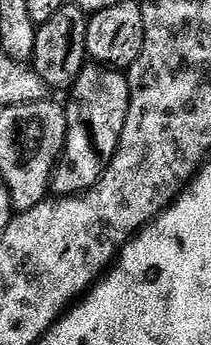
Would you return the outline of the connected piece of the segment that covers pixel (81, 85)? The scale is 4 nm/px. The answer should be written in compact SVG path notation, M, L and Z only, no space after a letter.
M88 63L81 73L75 74L70 86L71 93L72 98L66 104L68 133L64 136L62 160L71 165L80 165L87 159L92 164L92 173L68 173L72 181L60 181L58 191L71 191L75 195L91 189L99 181L96 165L100 161L106 163L114 155L116 144L120 142L124 116L128 113L128 83L123 72Z

